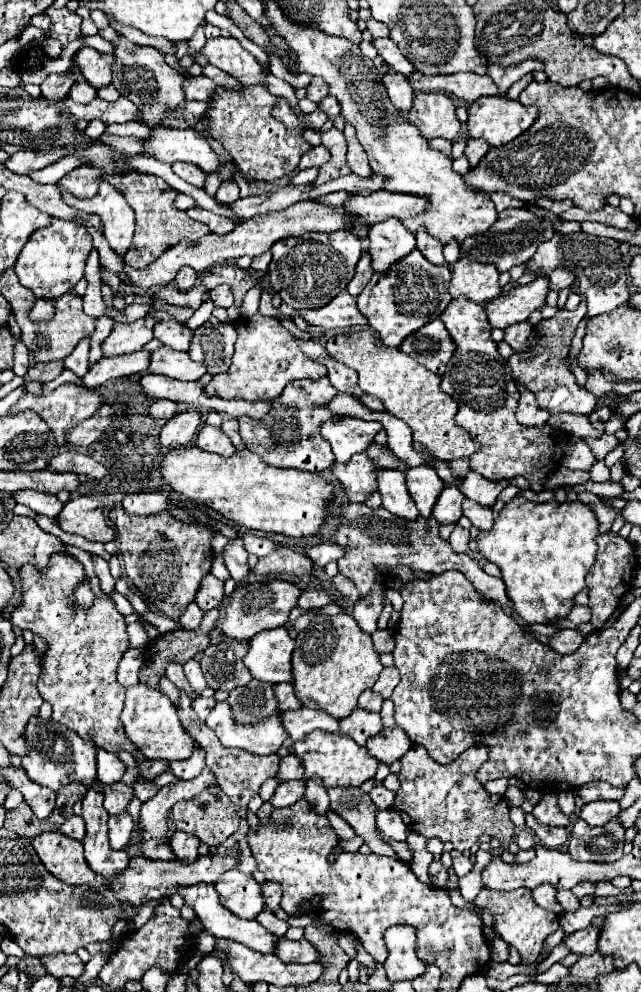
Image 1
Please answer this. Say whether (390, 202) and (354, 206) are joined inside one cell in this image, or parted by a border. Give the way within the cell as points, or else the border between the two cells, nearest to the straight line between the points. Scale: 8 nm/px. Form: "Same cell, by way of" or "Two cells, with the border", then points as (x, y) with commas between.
Same cell, by way of (373, 207)

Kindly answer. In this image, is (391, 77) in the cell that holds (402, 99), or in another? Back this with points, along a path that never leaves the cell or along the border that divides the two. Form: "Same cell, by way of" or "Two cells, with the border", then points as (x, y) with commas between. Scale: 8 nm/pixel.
Same cell, by way of (394, 88)

